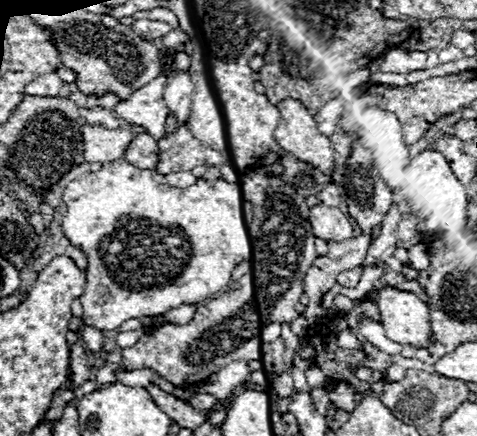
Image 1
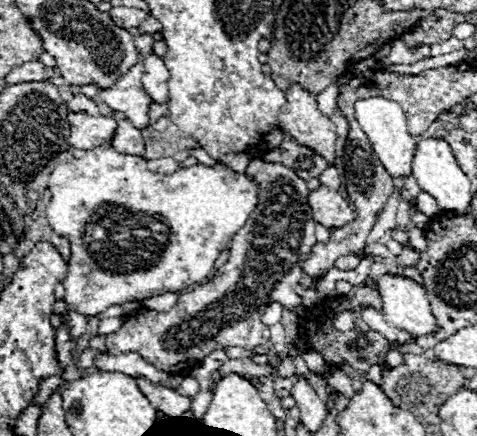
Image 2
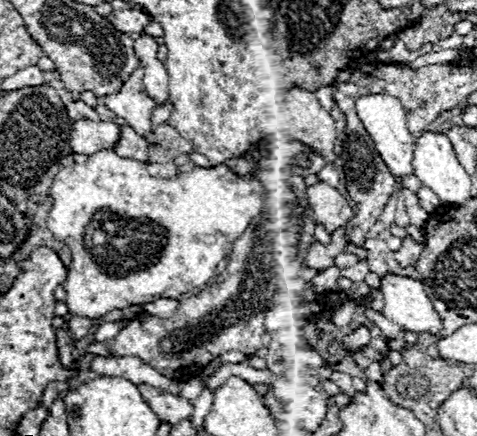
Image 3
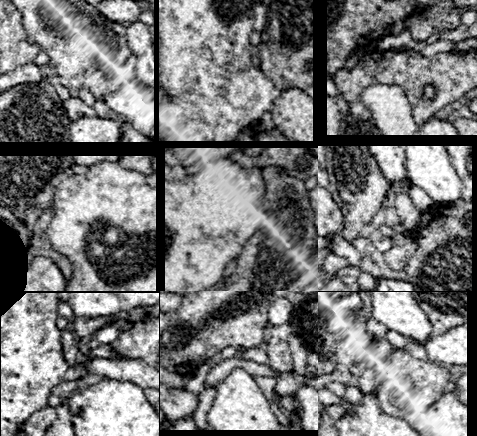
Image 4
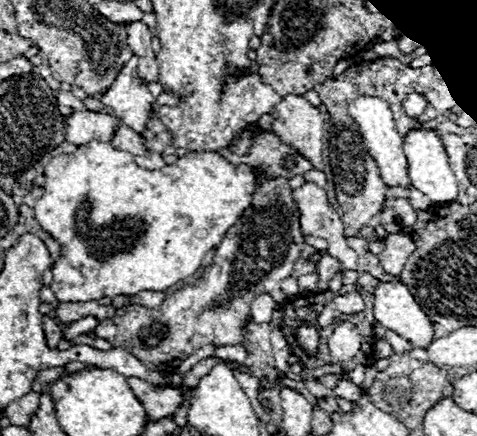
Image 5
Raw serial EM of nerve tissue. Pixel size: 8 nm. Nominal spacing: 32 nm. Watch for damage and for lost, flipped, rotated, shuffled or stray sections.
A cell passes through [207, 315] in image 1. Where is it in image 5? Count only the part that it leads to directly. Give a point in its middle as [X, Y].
[263, 248]

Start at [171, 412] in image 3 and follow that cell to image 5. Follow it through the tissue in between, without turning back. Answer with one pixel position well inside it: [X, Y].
[162, 403]

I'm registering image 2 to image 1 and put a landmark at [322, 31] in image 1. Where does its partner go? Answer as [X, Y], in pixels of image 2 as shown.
[331, 19]

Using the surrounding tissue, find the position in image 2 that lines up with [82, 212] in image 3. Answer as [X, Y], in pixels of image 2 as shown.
[82, 208]

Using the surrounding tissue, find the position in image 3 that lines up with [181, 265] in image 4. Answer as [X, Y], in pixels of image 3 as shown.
[172, 264]

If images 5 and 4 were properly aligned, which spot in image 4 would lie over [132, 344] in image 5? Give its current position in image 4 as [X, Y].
[151, 357]

